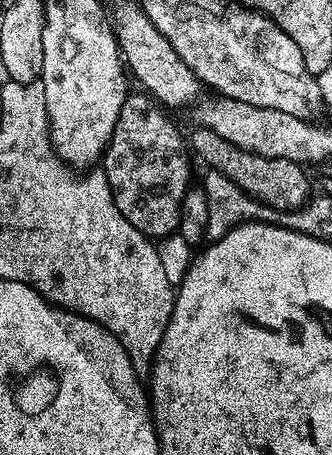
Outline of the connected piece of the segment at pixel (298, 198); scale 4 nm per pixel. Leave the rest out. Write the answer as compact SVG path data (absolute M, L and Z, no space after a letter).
M197 127L195 131L192 140L190 136L190 148L195 159L205 160L208 163L207 167L213 172L226 174L230 182L237 184L243 192L250 194L255 200L283 212L293 212L308 203L310 199L308 176L301 165L290 162L286 158L266 158L247 152L226 142L226 138L218 138L218 134L208 128Z

